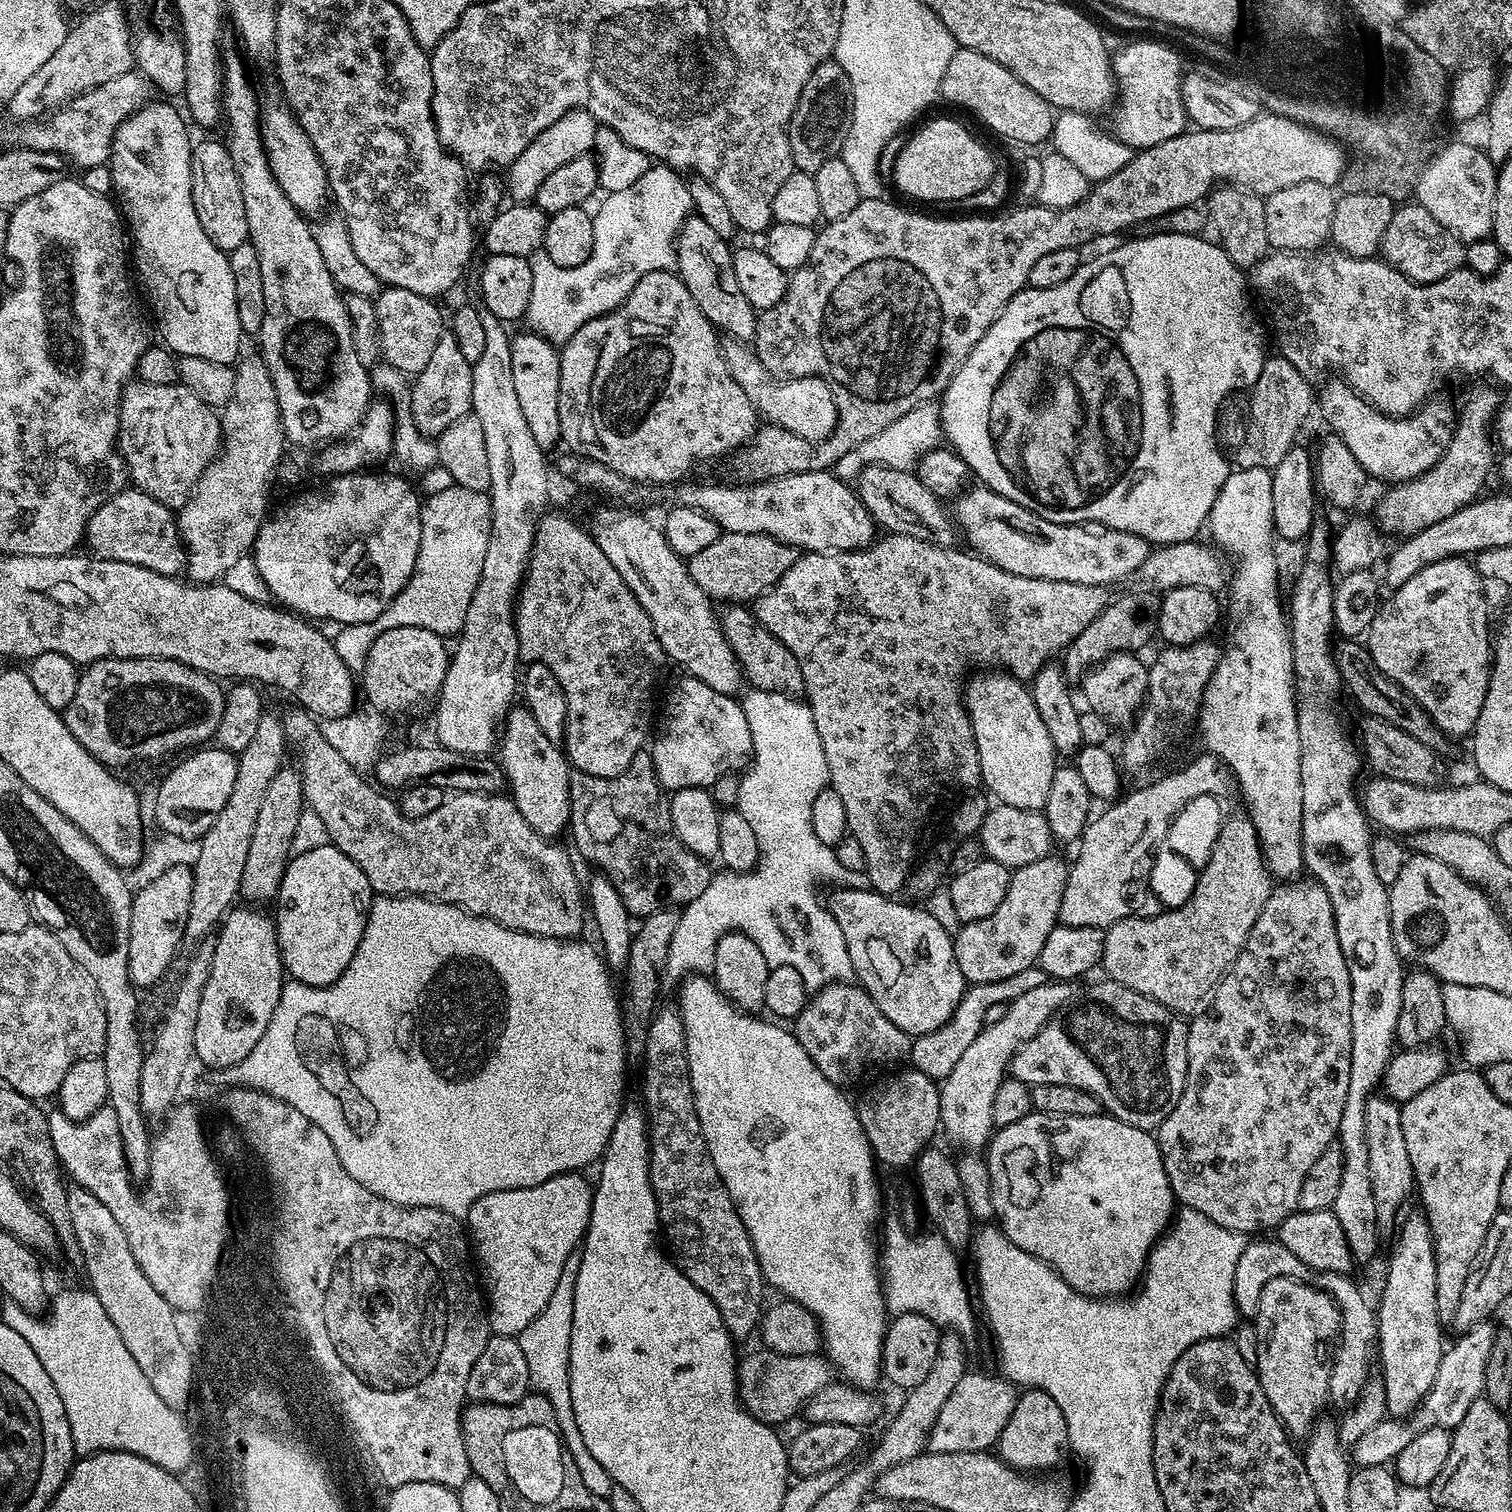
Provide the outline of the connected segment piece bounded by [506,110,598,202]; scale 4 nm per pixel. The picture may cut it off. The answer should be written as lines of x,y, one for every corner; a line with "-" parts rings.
573,110
562,114
554,126
548,126
546,130
518,154
516,161
507,169
506,175
506,192
512,195
511,199
516,202
535,201
538,194
538,186
542,186
543,180
558,170
558,166
566,166
579,156
589,155
595,149
598,141
598,125
596,119
589,112
583,110

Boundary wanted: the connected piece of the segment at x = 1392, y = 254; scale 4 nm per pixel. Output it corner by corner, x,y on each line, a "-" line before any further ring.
1404,202
1397,207
1396,212
1390,218
1390,226
1386,226
1386,234
1380,243
1379,255
1391,268
1396,268
1402,274
1406,274
1406,278
1419,284
1429,284
1438,282
1438,278
1446,278
1446,274
1461,268
1464,264
1464,249
1465,245
1462,241
1449,228
1442,226
1438,218
1433,218
1430,210
1426,210
1415,202

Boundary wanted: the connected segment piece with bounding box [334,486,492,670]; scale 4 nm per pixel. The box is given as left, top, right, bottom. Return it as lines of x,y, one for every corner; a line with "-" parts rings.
453,486
442,494
428,496
420,510
422,542
418,550
418,562
412,576
394,602
370,622
346,624
334,636
338,658
353,670
363,669
366,654
374,646
374,638
398,626
422,626
422,630
437,632
445,638
455,637
462,630
470,598
478,586
482,574
482,562
486,558
486,546
492,529
492,498
487,492
466,490

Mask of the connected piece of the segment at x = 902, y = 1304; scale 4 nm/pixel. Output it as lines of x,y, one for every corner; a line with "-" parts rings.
885,1219
878,1259
882,1269
884,1303
889,1313
922,1314
935,1324
952,1330
960,1320
960,1260
957,1249
951,1248
939,1231
928,1230
925,1236
912,1236
899,1219

